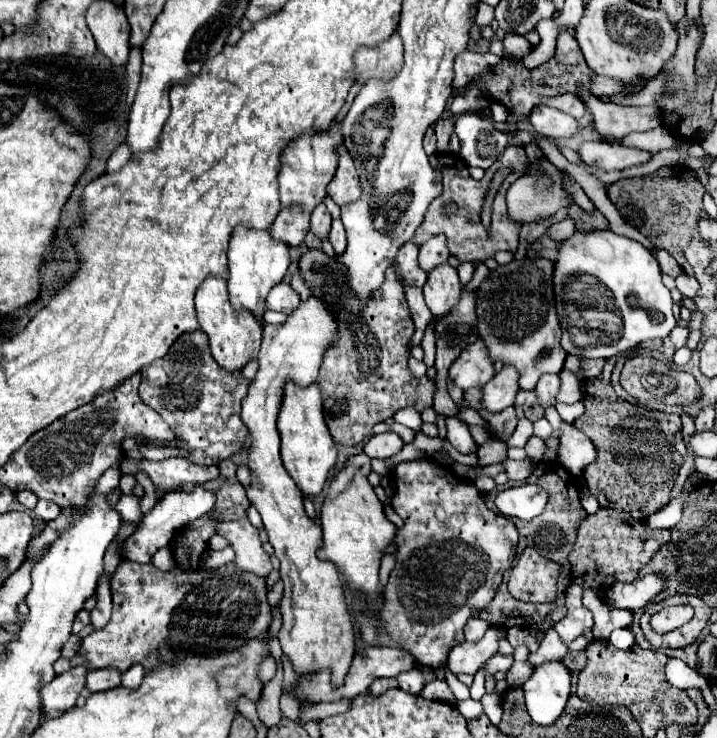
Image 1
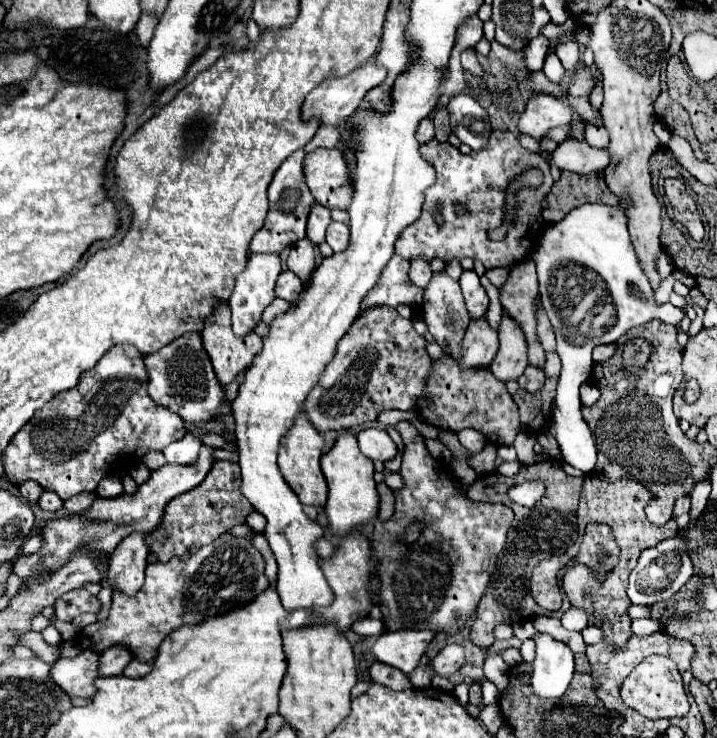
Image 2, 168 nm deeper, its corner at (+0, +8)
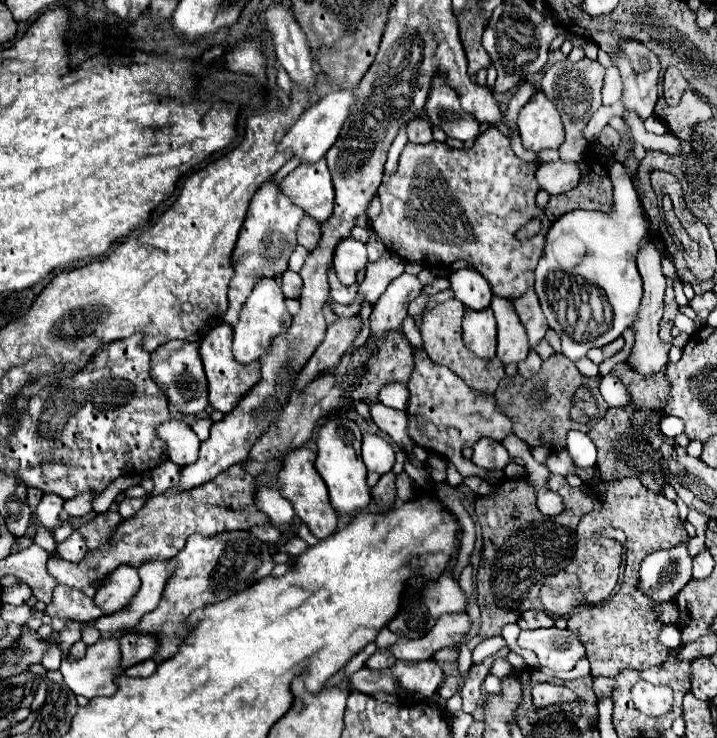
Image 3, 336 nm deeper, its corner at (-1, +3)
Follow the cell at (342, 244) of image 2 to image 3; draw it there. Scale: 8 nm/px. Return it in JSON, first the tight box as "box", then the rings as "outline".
{"box":[333,237,367,285],"outline":[[[345,237],[337,243],[333,265],[337,269],[339,281],[343,285],[353,285],[357,281],[357,271],[367,265],[367,251],[361,241],[355,241],[353,237]]]}

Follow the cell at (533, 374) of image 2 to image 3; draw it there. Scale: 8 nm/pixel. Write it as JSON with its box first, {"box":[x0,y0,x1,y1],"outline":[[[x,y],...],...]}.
{"box":[519,353,541,379],"outline":[[[529,353],[529,357],[525,361],[519,363],[519,373],[525,377],[525,379],[531,379],[533,375],[537,375],[541,369],[541,357],[537,353]]]}

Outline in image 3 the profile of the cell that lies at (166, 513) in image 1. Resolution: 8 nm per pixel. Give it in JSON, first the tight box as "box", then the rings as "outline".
{"box":[93,565,139,613],"outline":[[[121,565],[103,579],[103,583],[97,587],[97,595],[93,601],[105,613],[117,613],[129,605],[131,597],[135,597],[139,587],[139,571],[131,565]]]}

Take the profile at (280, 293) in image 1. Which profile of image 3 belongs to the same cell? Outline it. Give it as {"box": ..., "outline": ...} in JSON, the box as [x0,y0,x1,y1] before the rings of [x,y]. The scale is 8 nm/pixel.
{"box":[281,271,301,299],"outline":[[[285,271],[283,277],[281,277],[281,287],[283,287],[283,293],[287,299],[297,299],[299,293],[301,293],[301,277],[299,273],[293,273],[293,271]]]}

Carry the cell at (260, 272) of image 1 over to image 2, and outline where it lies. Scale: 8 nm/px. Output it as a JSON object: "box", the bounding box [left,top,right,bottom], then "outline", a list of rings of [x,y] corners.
{"box":[228,254,282,338],"outline":[[[254,254],[250,256],[246,270],[236,278],[236,288],[228,300],[230,310],[232,310],[232,328],[234,334],[244,338],[246,334],[250,334],[258,322],[262,320],[262,312],[268,304],[272,304],[272,300],[276,298],[274,294],[274,286],[276,286],[276,278],[282,272],[280,268],[280,256],[278,254]]]}

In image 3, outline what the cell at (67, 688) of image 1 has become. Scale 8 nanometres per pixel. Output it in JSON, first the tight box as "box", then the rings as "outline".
{"box":[61,639,119,699],"outline":[[[99,639],[95,645],[87,647],[85,657],[77,661],[63,659],[61,673],[65,685],[75,693],[87,699],[109,697],[115,693],[113,677],[119,675],[119,641],[117,639]]]}

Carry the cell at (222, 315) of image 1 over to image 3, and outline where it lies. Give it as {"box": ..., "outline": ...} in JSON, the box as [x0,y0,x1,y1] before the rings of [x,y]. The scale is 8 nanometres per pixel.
{"box":[201,323,261,413],"outline":[[[227,323],[217,325],[215,329],[209,331],[209,335],[201,341],[201,359],[205,365],[205,373],[207,373],[207,381],[209,381],[209,403],[213,409],[221,411],[221,413],[229,413],[237,401],[261,379],[261,363],[249,363],[249,365],[241,365],[231,351],[231,343],[233,343],[233,329]]]}

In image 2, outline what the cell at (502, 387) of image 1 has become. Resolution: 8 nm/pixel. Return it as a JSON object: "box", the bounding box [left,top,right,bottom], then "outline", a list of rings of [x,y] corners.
{"box":[490,312,528,382],"outline":[[[502,312],[502,320],[498,326],[498,338],[500,338],[500,350],[490,364],[490,370],[502,382],[518,380],[524,368],[528,366],[526,340],[524,340],[522,328],[506,312]]]}

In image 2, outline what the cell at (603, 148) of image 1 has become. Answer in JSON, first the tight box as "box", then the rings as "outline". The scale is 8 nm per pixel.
{"box":[550,140,610,174],"outline":[[[564,140],[552,154],[550,162],[560,168],[574,174],[590,174],[604,170],[608,166],[610,154],[604,150],[590,148],[586,140]]]}

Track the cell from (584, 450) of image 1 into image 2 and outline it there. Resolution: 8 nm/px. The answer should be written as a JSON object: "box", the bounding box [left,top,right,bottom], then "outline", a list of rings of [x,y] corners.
{"box":[530,196,684,474],"outline":[[[624,196],[616,206],[584,204],[582,208],[574,208],[564,220],[548,224],[530,252],[530,258],[538,268],[540,300],[554,326],[558,342],[556,352],[562,360],[548,432],[558,440],[564,460],[586,474],[596,466],[596,442],[582,418],[578,388],[592,374],[592,348],[598,344],[612,344],[630,328],[650,320],[664,320],[676,326],[684,318],[684,312],[670,302],[656,306],[654,290],[650,288],[630,242],[628,220],[624,214],[628,202],[628,196]]]}

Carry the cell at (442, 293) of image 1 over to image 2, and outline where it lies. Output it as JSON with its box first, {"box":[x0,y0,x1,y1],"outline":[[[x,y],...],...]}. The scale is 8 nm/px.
{"box":[422,272,470,362],"outline":[[[438,272],[432,276],[428,288],[424,290],[422,314],[424,314],[424,322],[426,322],[432,338],[442,346],[442,350],[448,356],[452,356],[458,362],[460,360],[460,342],[462,342],[462,336],[470,324],[470,316],[464,306],[464,298],[462,298],[458,282],[456,280],[452,282],[452,278],[446,272]]]}

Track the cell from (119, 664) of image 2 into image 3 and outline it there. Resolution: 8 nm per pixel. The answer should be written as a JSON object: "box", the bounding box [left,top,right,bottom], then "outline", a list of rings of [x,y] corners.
{"box":[119,633,157,669],"outline":[[[127,633],[119,639],[121,645],[121,669],[133,667],[145,659],[151,659],[157,653],[157,641],[151,635],[135,635]]]}

